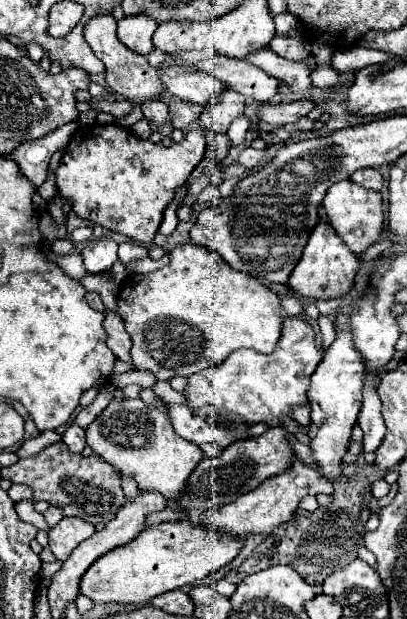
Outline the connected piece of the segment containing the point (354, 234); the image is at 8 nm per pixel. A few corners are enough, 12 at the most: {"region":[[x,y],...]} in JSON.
{"region":[[339,181],[323,197],[325,213],[361,255],[383,233],[379,191]]}

